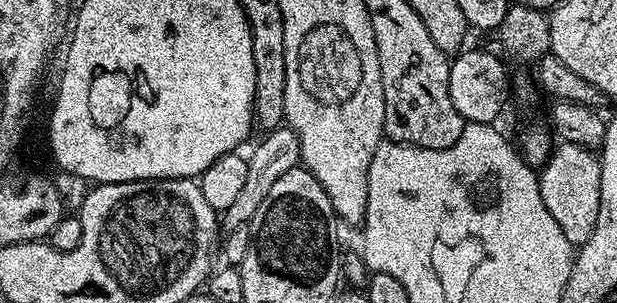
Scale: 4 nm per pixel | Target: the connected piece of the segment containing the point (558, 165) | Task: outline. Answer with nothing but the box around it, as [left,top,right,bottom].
[538,141,600,247]

